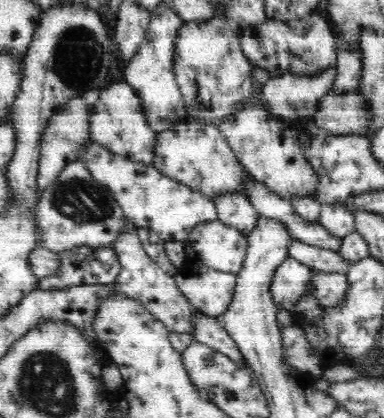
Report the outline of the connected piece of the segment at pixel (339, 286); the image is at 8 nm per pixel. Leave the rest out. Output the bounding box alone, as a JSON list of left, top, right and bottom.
[304,271,348,308]

